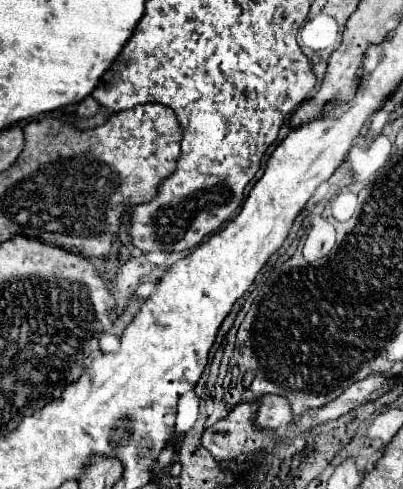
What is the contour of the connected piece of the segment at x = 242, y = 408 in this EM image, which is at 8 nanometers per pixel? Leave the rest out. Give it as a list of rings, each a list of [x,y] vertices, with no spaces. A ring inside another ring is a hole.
[[[257,401],[239,403],[225,419],[207,427],[201,435],[203,447],[213,453],[217,461],[235,461],[243,451],[253,451],[255,443],[263,443],[265,437],[275,435],[273,431],[257,431],[253,417]]]

